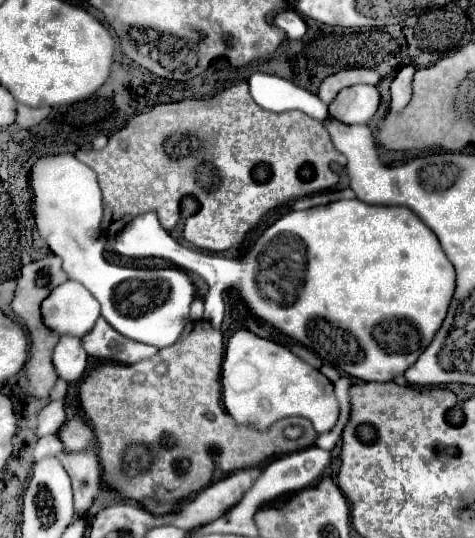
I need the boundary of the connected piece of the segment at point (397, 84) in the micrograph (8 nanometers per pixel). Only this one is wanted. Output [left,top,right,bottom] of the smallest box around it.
[391,66,415,114]

